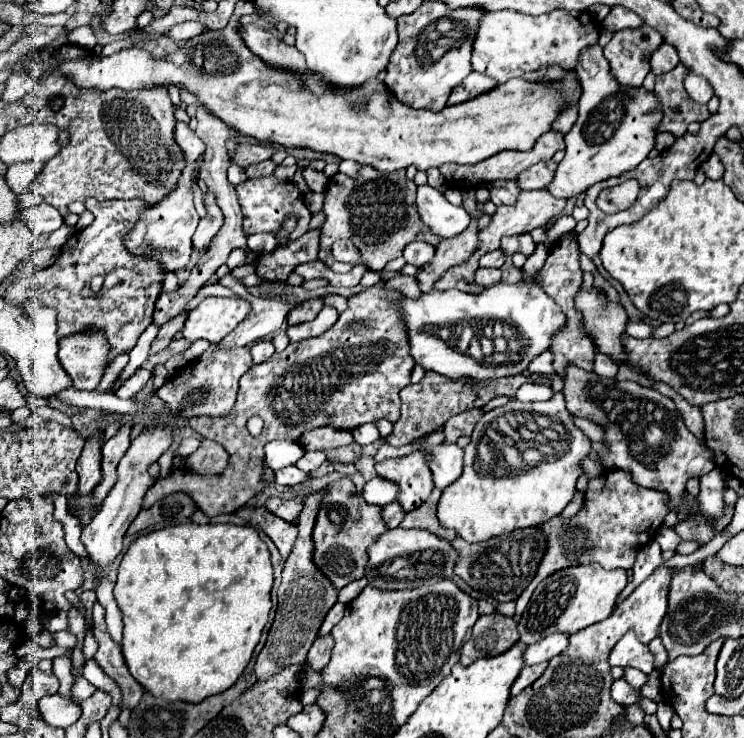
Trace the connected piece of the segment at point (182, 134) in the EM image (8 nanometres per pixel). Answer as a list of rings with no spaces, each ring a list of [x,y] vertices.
[[[176,121],[174,127],[174,141],[182,149],[186,161],[194,161],[200,153],[204,153],[204,143],[184,121]]]

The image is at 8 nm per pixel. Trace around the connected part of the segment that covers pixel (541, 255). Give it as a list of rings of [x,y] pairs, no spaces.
[[[538,243],[538,245],[536,245],[536,249],[534,249],[534,253],[532,253],[532,255],[526,259],[526,263],[524,263],[522,271],[524,271],[526,275],[534,277],[534,275],[536,275],[536,271],[538,271],[538,269],[544,265],[546,255],[548,255],[548,245]]]

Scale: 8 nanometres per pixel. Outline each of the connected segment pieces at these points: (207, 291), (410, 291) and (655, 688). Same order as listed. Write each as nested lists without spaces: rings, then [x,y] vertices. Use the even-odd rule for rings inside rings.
[[[218,282],[202,287],[197,295],[188,302],[184,311],[191,311],[196,308],[206,297],[208,296],[220,296],[220,297],[238,297],[230,289],[220,285]]]
[[[399,274],[385,284],[386,289],[398,289],[403,295],[411,299],[418,299],[421,295],[418,282],[414,276]]]
[[[654,669],[650,675],[648,675],[648,681],[644,683],[644,687],[640,689],[640,693],[644,697],[652,697],[656,703],[660,703],[664,697],[662,697],[662,687],[660,687],[660,673]]]

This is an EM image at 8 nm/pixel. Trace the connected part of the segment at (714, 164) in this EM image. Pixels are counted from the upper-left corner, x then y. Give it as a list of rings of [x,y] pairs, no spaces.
[[[710,155],[710,159],[706,163],[702,163],[702,169],[706,173],[706,177],[710,179],[722,179],[722,173],[724,173],[724,167],[716,155]]]

